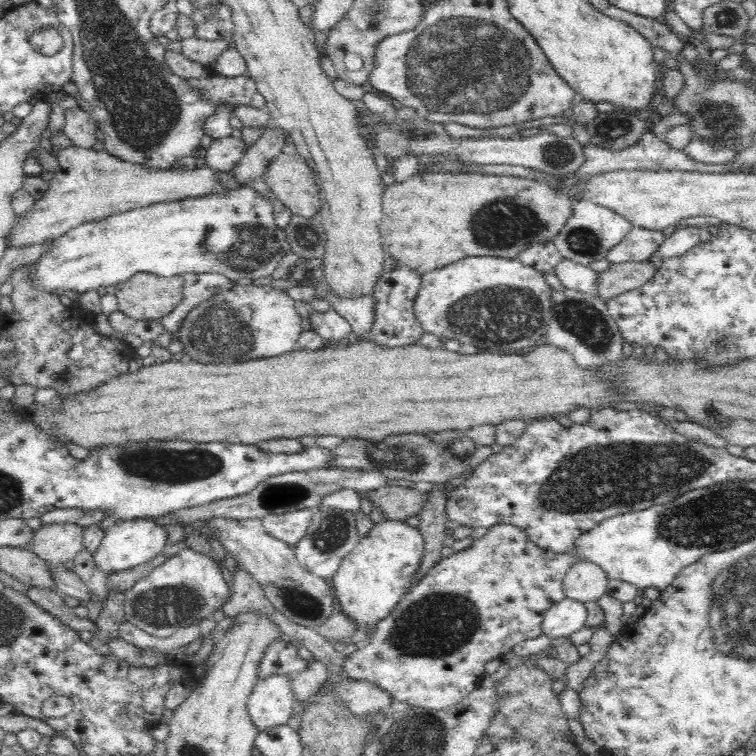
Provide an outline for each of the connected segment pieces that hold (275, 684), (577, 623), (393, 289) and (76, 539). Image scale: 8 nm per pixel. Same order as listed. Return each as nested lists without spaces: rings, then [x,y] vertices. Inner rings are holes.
[[[288,675],[270,676],[254,686],[247,700],[248,719],[258,733],[269,732],[288,725],[296,710]]]
[[[564,598],[546,611],[541,624],[541,633],[551,641],[569,638],[571,634],[585,627],[586,615],[583,604]]]
[[[395,268],[378,278],[370,295],[373,298],[373,327],[368,341],[380,348],[416,346],[426,334],[424,325],[416,315],[416,298],[421,288],[421,277],[407,270]]]
[[[72,522],[43,524],[36,532],[34,552],[42,560],[66,563],[84,547],[85,526]]]

